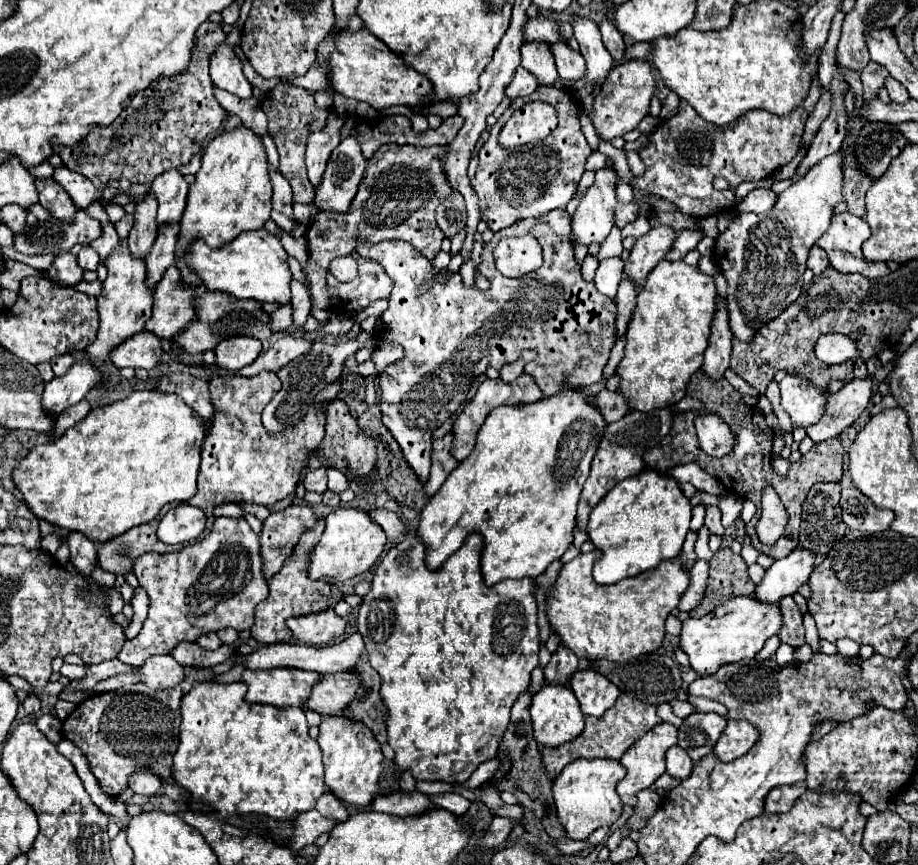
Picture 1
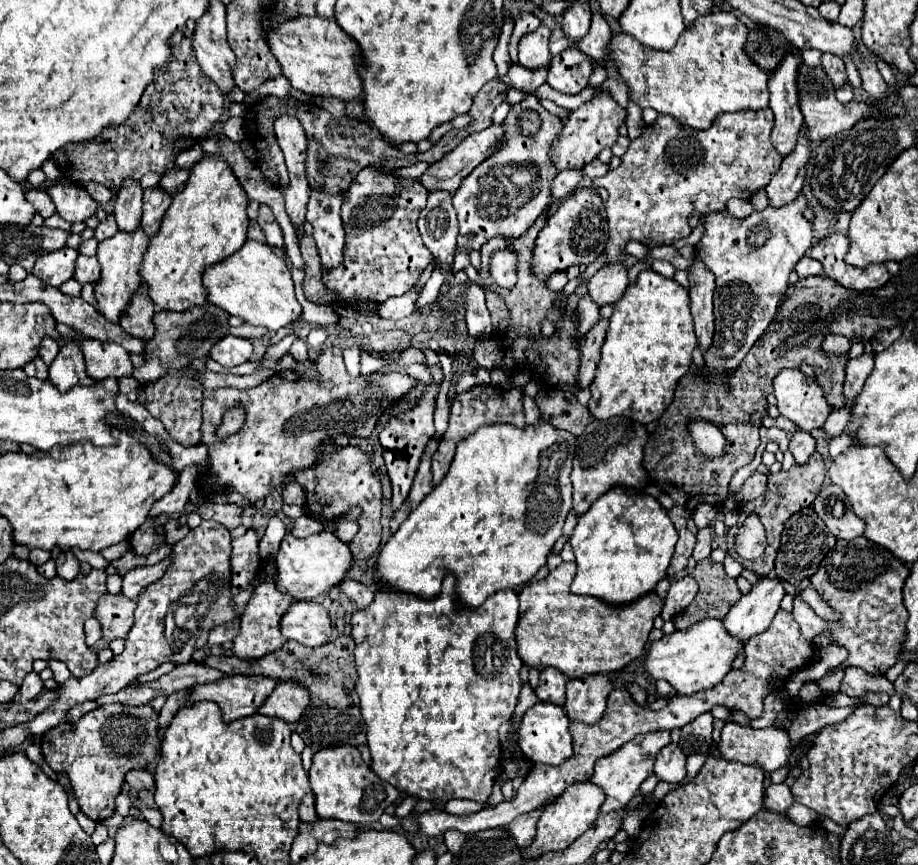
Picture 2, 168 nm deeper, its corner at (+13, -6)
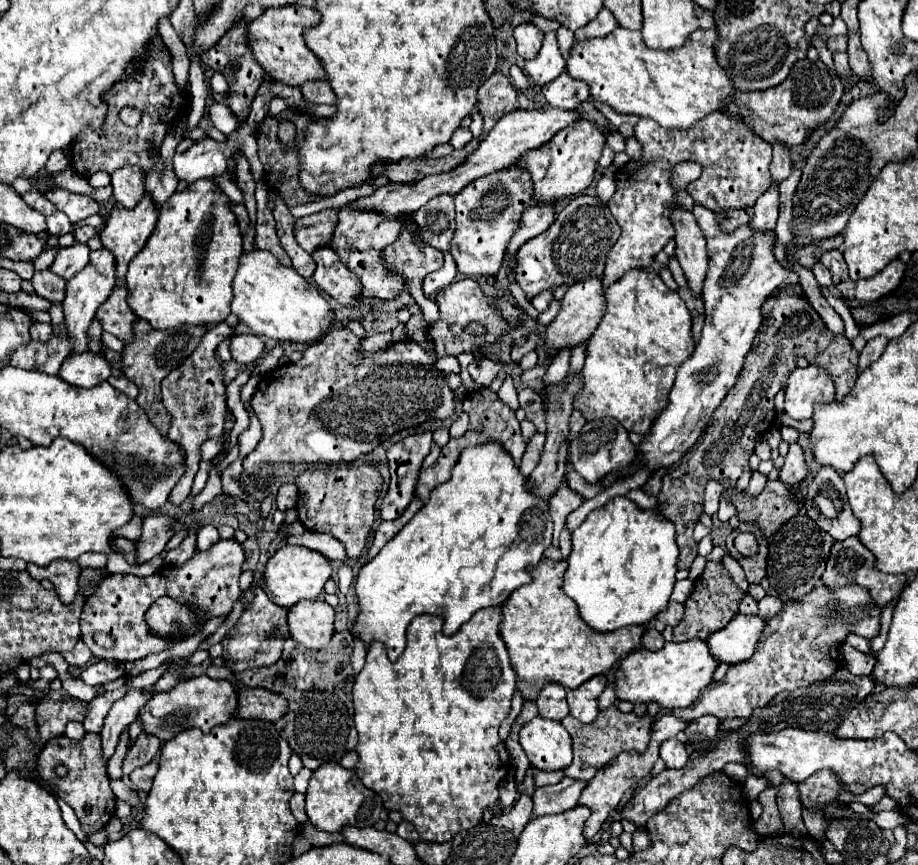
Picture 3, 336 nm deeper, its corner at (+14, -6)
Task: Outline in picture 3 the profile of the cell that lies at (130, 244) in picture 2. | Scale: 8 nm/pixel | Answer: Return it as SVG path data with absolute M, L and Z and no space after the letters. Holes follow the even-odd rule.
M148 196L132 210L114 206L106 222L106 230L100 232L102 246L116 258L116 280L124 280L128 262L144 248L158 220L158 212Z

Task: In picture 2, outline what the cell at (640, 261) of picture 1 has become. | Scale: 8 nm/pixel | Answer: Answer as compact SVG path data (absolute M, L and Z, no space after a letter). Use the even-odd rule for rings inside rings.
M613 262L605 264L591 276L587 284L587 294L601 308L605 304L615 304L625 294L627 284L627 268L619 262Z

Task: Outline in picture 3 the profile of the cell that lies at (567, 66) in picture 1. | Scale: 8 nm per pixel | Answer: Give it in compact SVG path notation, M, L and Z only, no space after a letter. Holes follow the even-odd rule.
M566 70L556 80L544 84L542 94L546 96L548 104L552 104L556 108L564 108L564 110L572 110L572 108L576 108L576 104L590 98L588 86L584 84L584 80L570 78Z

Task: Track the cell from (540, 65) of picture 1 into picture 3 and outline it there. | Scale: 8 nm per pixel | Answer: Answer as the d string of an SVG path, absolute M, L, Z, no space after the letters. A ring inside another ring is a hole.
M520 24L514 30L514 38L516 38L516 44L518 44L518 54L524 60L532 60L538 54L538 50L542 48L544 32L538 30L532 24Z

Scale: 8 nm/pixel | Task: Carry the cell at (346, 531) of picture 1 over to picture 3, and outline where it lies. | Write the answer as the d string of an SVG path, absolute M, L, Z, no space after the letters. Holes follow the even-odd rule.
M284 544L266 562L266 570L264 570L266 588L268 588L266 594L274 604L280 604L284 608L294 606L298 600L316 600L316 596L324 590L324 584L330 578L330 574L332 574L332 566L324 554L310 550L306 546Z

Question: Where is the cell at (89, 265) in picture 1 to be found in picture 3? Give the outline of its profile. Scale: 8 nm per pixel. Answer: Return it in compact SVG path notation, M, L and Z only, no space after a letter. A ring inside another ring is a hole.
M96 250L90 252L90 262L84 270L80 270L74 278L68 280L66 286L66 298L62 302L64 308L64 318L66 318L66 330L68 330L68 340L72 344L72 354L82 354L88 352L88 326L92 322L92 318L96 316L98 306L110 296L112 288L116 286L116 278L114 278L114 256L110 252Z

